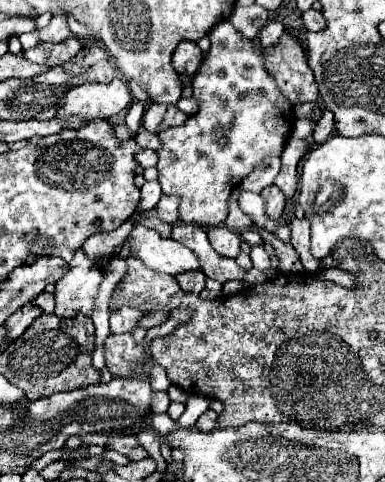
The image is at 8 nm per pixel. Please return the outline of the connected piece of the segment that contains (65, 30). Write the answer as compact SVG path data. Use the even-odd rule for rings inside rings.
M55 15L47 27L35 29L35 33L37 33L37 37L39 37L41 41L51 41L51 43L61 43L61 41L65 41L67 37L73 35L73 33L69 31L69 27L67 27L67 17L65 17L65 15Z

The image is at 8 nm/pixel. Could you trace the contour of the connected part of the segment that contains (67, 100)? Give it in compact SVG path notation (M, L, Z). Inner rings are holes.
M115 77L109 85L85 83L69 89L63 95L63 101L55 113L55 117L65 115L81 115L85 119L95 117L113 117L123 111L131 103L131 91L123 77Z

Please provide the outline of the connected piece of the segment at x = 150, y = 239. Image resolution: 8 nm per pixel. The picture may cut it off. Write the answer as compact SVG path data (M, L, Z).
M135 225L133 231L127 237L129 243L129 255L141 259L147 267L159 273L185 273L185 271L199 271L199 259L177 243L175 239L163 239L157 231Z

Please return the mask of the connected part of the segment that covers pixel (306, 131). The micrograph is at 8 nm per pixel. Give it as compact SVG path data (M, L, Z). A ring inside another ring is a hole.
M297 119L295 125L293 125L293 131L291 131L291 137L297 137L297 139L307 139L313 131L313 121L311 119Z

